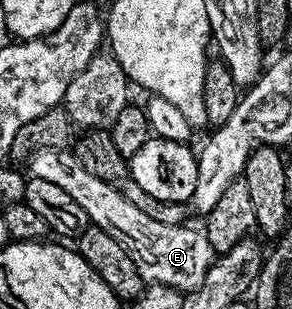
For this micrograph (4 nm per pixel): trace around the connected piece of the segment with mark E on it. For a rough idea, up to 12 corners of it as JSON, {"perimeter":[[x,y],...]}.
{"perimeter":[[68,150],[28,174],[59,185],[137,262],[146,284],[188,293],[215,262],[204,230],[163,225]]}

